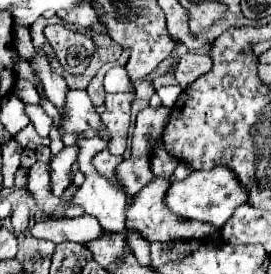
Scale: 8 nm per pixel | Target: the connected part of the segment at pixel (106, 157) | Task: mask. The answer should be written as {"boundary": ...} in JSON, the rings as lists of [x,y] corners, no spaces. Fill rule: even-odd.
{"boundary":[[[107,149],[105,151],[101,151],[101,153],[97,153],[95,157],[93,157],[93,167],[103,175],[103,177],[107,177],[119,191],[123,191],[125,193],[125,199],[127,199],[127,207],[129,207],[129,203],[131,203],[131,199],[133,199],[133,195],[127,195],[127,191],[125,191],[125,187],[117,181],[117,175],[115,175],[115,169],[119,167],[119,163],[123,161],[123,157],[115,157],[115,155],[111,155]]]}

